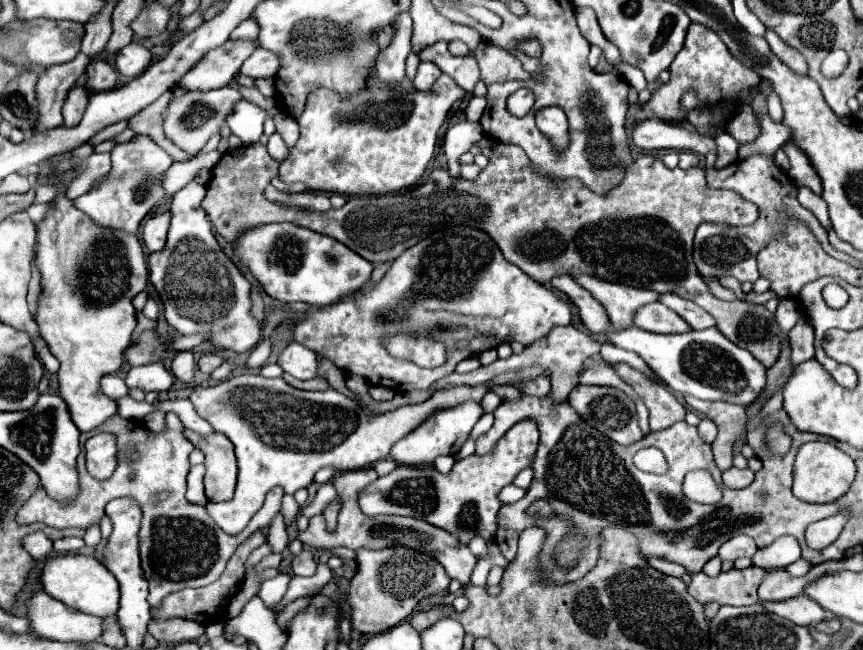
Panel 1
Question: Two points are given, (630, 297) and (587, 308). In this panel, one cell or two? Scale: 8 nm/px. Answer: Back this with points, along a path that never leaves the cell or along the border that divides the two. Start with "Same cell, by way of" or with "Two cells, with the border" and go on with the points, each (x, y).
Two cells, with the border (572, 274), (574, 280), (580, 286), (589, 290), (592, 296), (597, 298), (602, 303), (602, 306), (606, 308), (613, 329)

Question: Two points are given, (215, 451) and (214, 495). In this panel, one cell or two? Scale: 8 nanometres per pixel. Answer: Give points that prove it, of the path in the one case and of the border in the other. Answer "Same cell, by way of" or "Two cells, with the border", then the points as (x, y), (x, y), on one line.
Same cell, by way of (220, 475)

